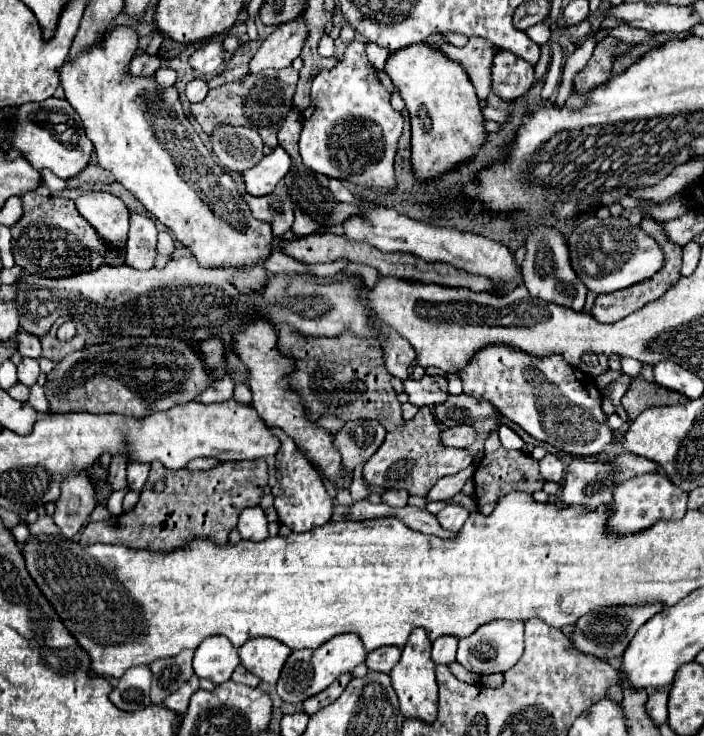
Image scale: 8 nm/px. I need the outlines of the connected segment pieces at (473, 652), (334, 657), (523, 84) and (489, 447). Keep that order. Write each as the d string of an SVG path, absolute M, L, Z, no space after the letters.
M494 620L492 624L484 624L484 628L478 628L464 640L458 640L456 662L460 662L466 670L478 676L484 676L492 672L506 672L520 660L522 652L524 652L524 624L510 620Z
M344 634L344 636L334 636L332 640L328 640L328 644L322 644L316 650L304 648L304 650L292 650L292 654L288 656L282 674L278 678L278 696L284 702L296 702L300 704L302 700L322 692L324 688L328 688L340 674L344 672L352 672L356 666L366 662L366 648L360 640L360 636L356 634Z
M500 50L492 64L492 90L504 100L526 94L534 82L534 66L512 52Z
M494 430L488 440L486 440L486 448L484 448L484 458L480 460L476 472L474 472L474 488L476 488L476 504L478 504L478 512L488 516L494 510L496 500L500 500L502 496L518 490L518 492L536 492L542 490L544 486L544 478L538 472L538 460L534 460L530 454L526 452L518 452L518 450L506 450L500 440L498 440L498 430Z

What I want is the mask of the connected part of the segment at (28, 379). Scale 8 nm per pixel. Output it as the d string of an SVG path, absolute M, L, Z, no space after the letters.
M22 358L22 362L18 364L18 380L26 386L32 386L36 382L40 374L40 368L38 368L38 360L34 358Z

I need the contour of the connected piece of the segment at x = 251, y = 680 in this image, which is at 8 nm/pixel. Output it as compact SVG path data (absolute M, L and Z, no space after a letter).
M240 664L236 670L234 670L234 674L232 674L232 680L234 682L238 682L238 684L246 684L246 686L258 686L258 678L254 678L252 674L248 674L246 672L246 668Z

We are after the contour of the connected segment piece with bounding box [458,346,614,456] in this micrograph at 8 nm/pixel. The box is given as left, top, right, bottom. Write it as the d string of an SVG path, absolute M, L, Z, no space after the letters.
M484 348L468 368L460 370L458 378L466 394L484 396L502 416L522 426L532 438L568 454L594 456L614 438L608 418L602 412L602 394L598 386L592 386L592 378L586 372L564 364L560 356L532 360L524 356L524 352L512 352L512 348Z

